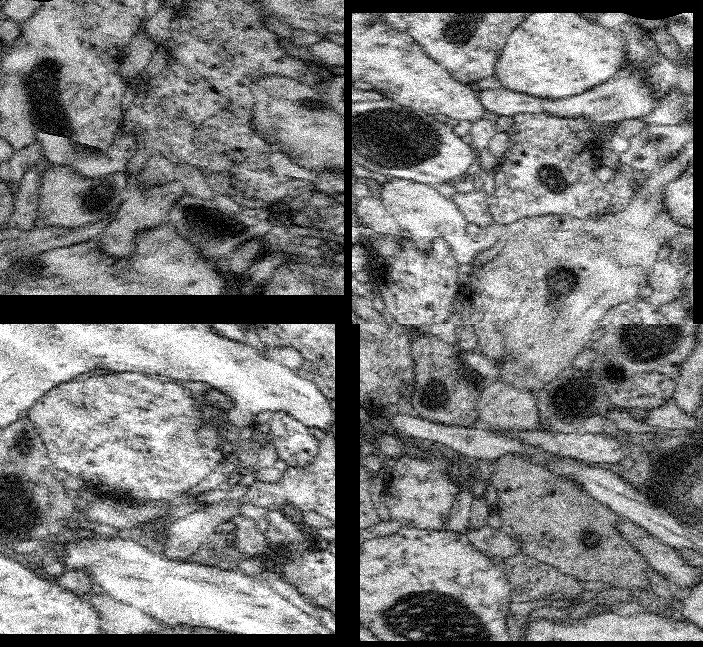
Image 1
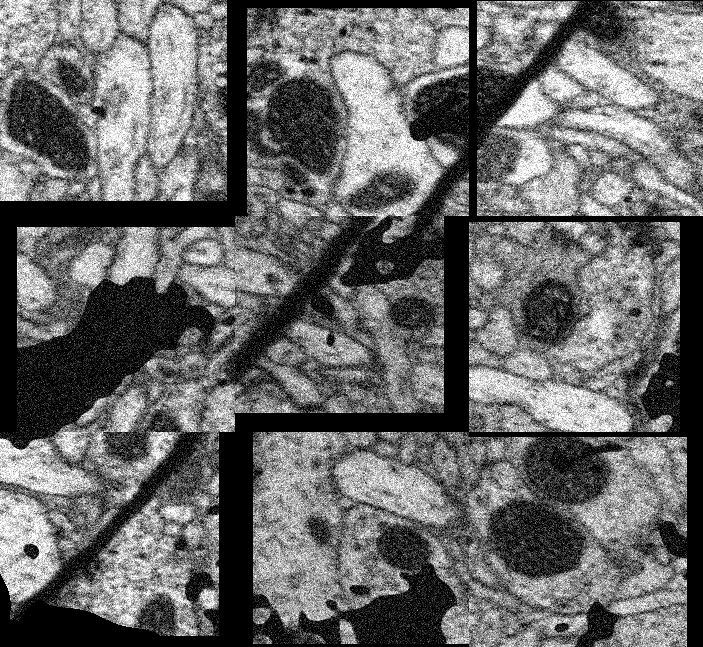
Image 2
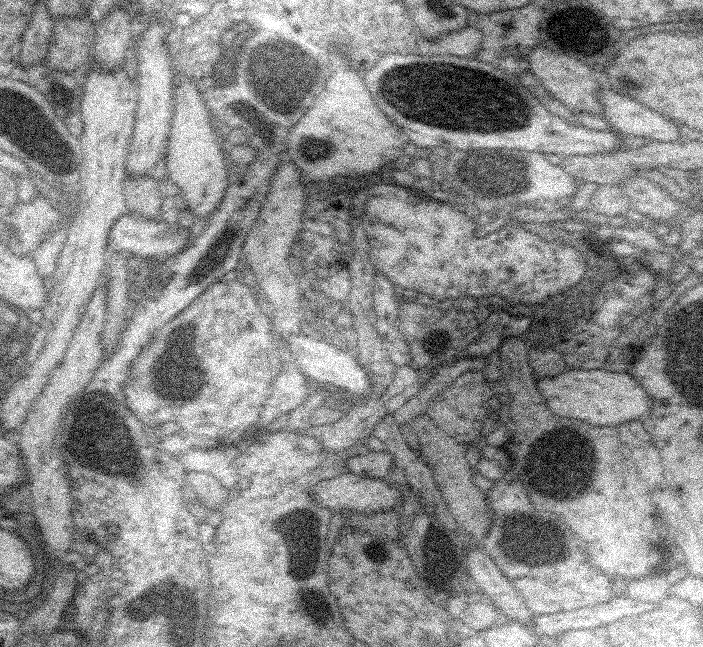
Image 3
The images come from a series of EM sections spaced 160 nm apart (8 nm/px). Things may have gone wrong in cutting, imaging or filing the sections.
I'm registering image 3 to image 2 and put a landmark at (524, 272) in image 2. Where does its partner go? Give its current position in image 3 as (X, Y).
(557, 273)

